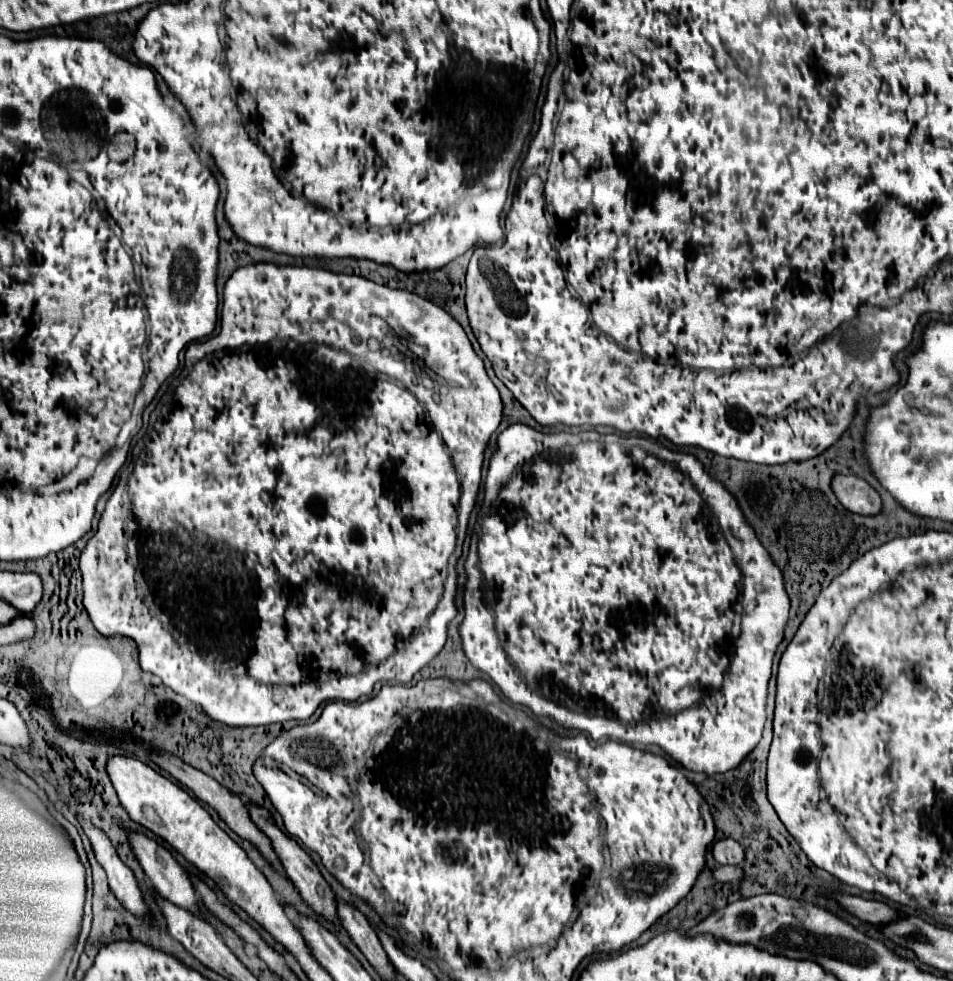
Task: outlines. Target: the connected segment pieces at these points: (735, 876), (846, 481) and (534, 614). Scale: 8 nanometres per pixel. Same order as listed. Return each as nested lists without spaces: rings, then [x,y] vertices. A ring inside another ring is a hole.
[[[718,865],[712,875],[716,881],[738,881],[742,877],[742,869],[736,865]]]
[[[836,475],[832,479],[832,491],[838,501],[860,515],[876,515],[880,511],[880,495],[862,479]]]
[[[512,423],[498,435],[498,447],[492,453],[486,477],[480,525],[476,525],[464,563],[470,575],[464,587],[464,619],[458,627],[462,649],[508,701],[528,707],[536,717],[548,717],[564,729],[586,733],[594,741],[612,739],[628,745],[656,745],[678,765],[694,773],[726,773],[736,769],[762,739],[770,667],[784,639],[790,615],[784,575],[772,555],[768,555],[768,549],[758,541],[752,525],[746,523],[738,499],[724,483],[706,473],[696,455],[672,451],[660,441],[642,437],[632,437],[632,443],[642,445],[646,451],[642,447],[624,447],[620,439],[624,437],[616,433],[602,435],[598,431],[540,433],[524,423]],[[564,433],[566,449],[558,449],[556,459],[540,455],[536,463],[526,463],[538,453],[556,451],[556,443],[560,443]],[[710,509],[718,517],[724,535],[720,535]],[[480,571],[484,575],[484,601],[494,611],[494,617],[482,601]],[[738,597],[744,609],[742,635]],[[646,711],[652,717],[674,717],[644,723]]]

